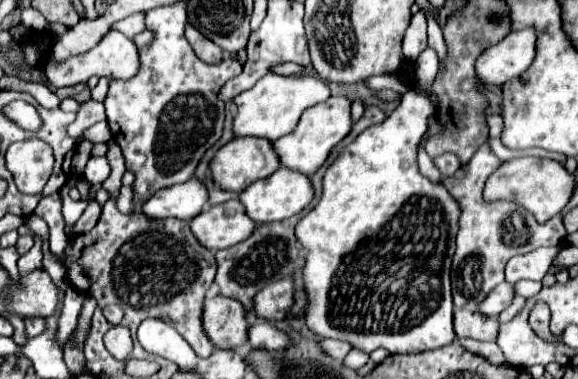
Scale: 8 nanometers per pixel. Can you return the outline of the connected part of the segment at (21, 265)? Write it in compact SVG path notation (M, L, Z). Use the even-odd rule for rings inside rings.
M34 236L35 243L33 247L17 262L19 274L25 276L34 270L42 269L43 254L41 252L42 238Z

